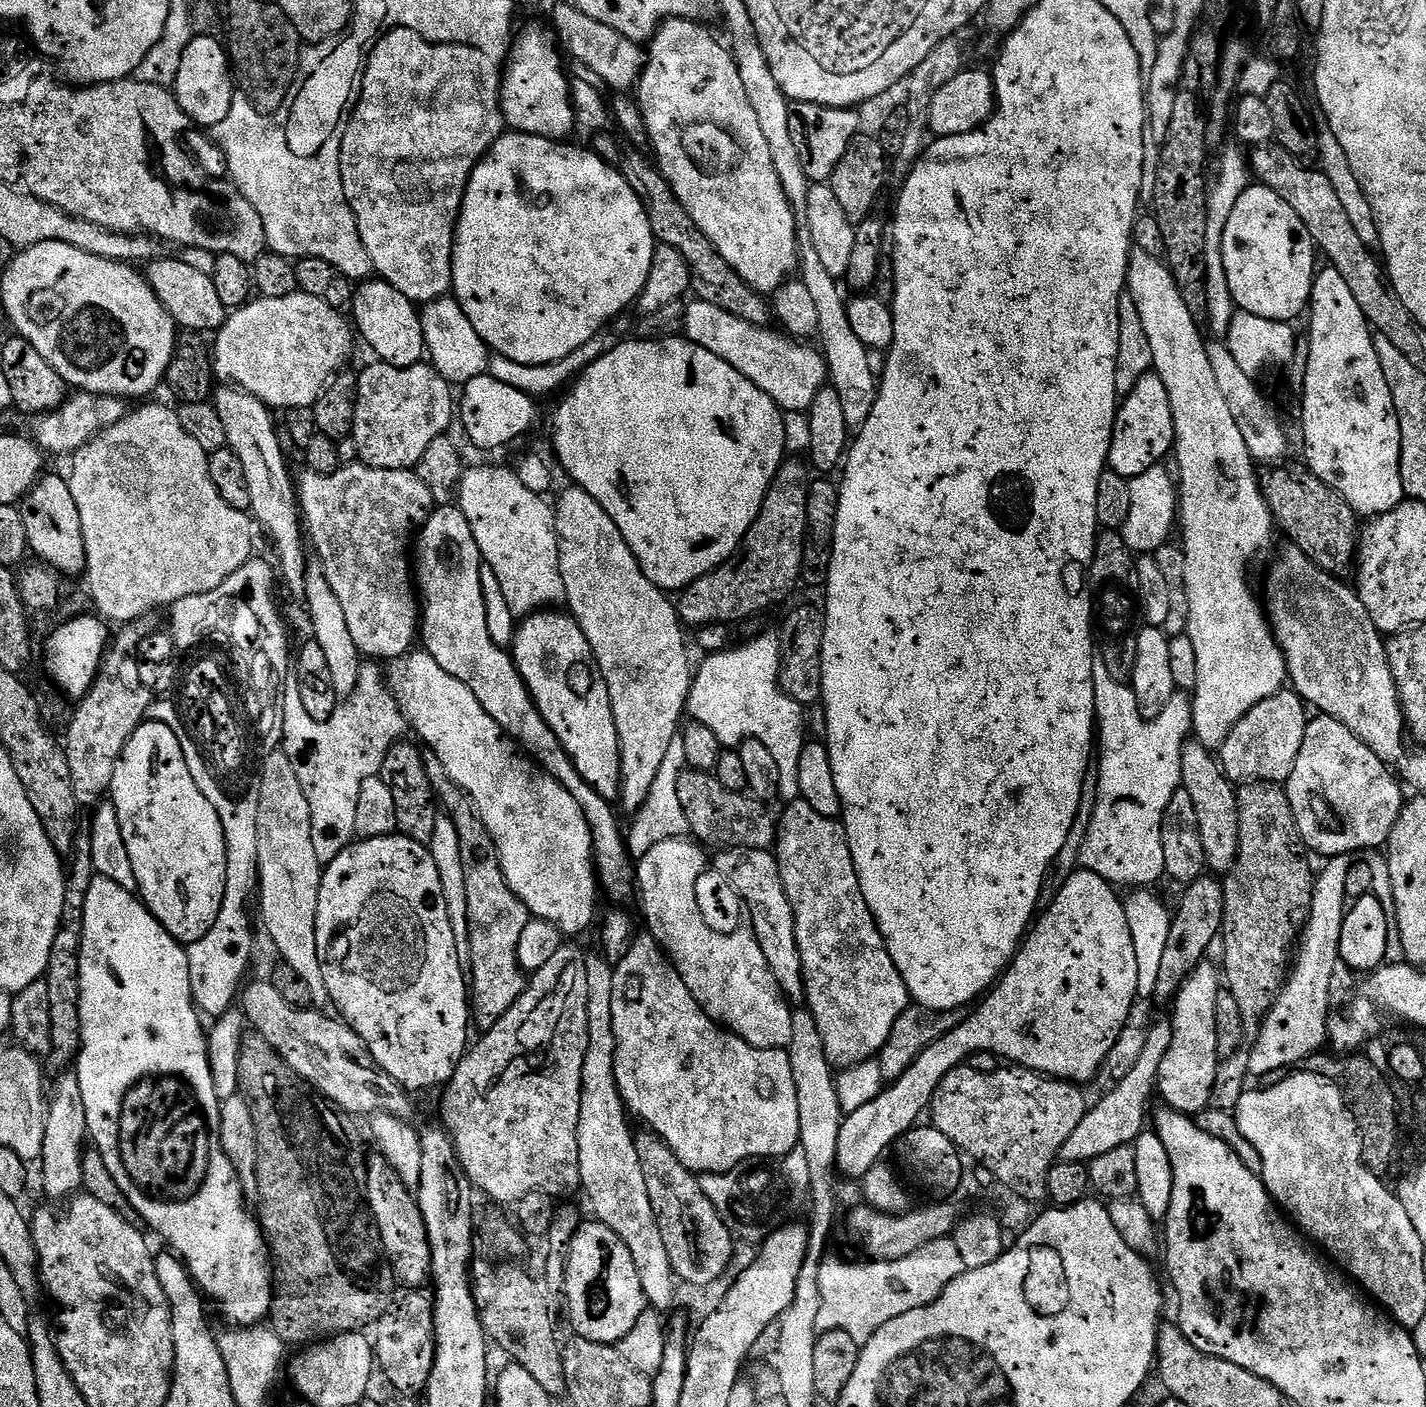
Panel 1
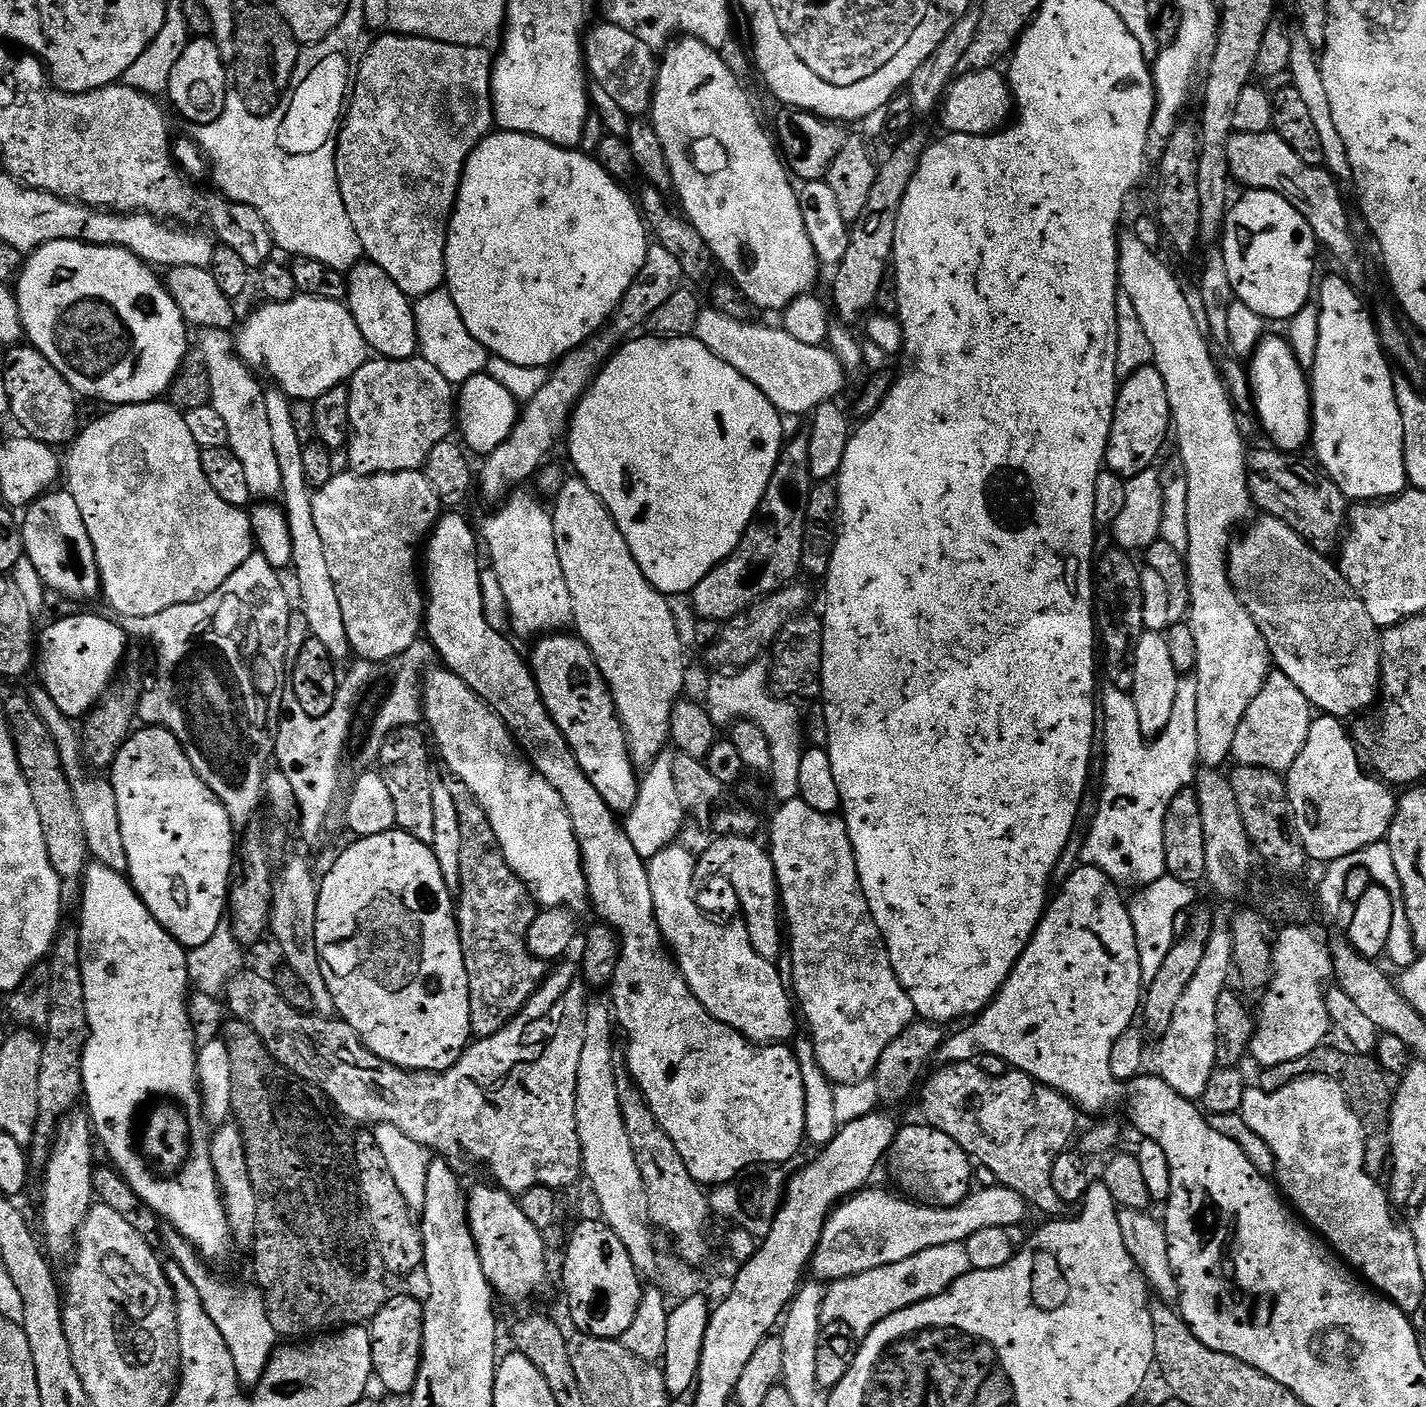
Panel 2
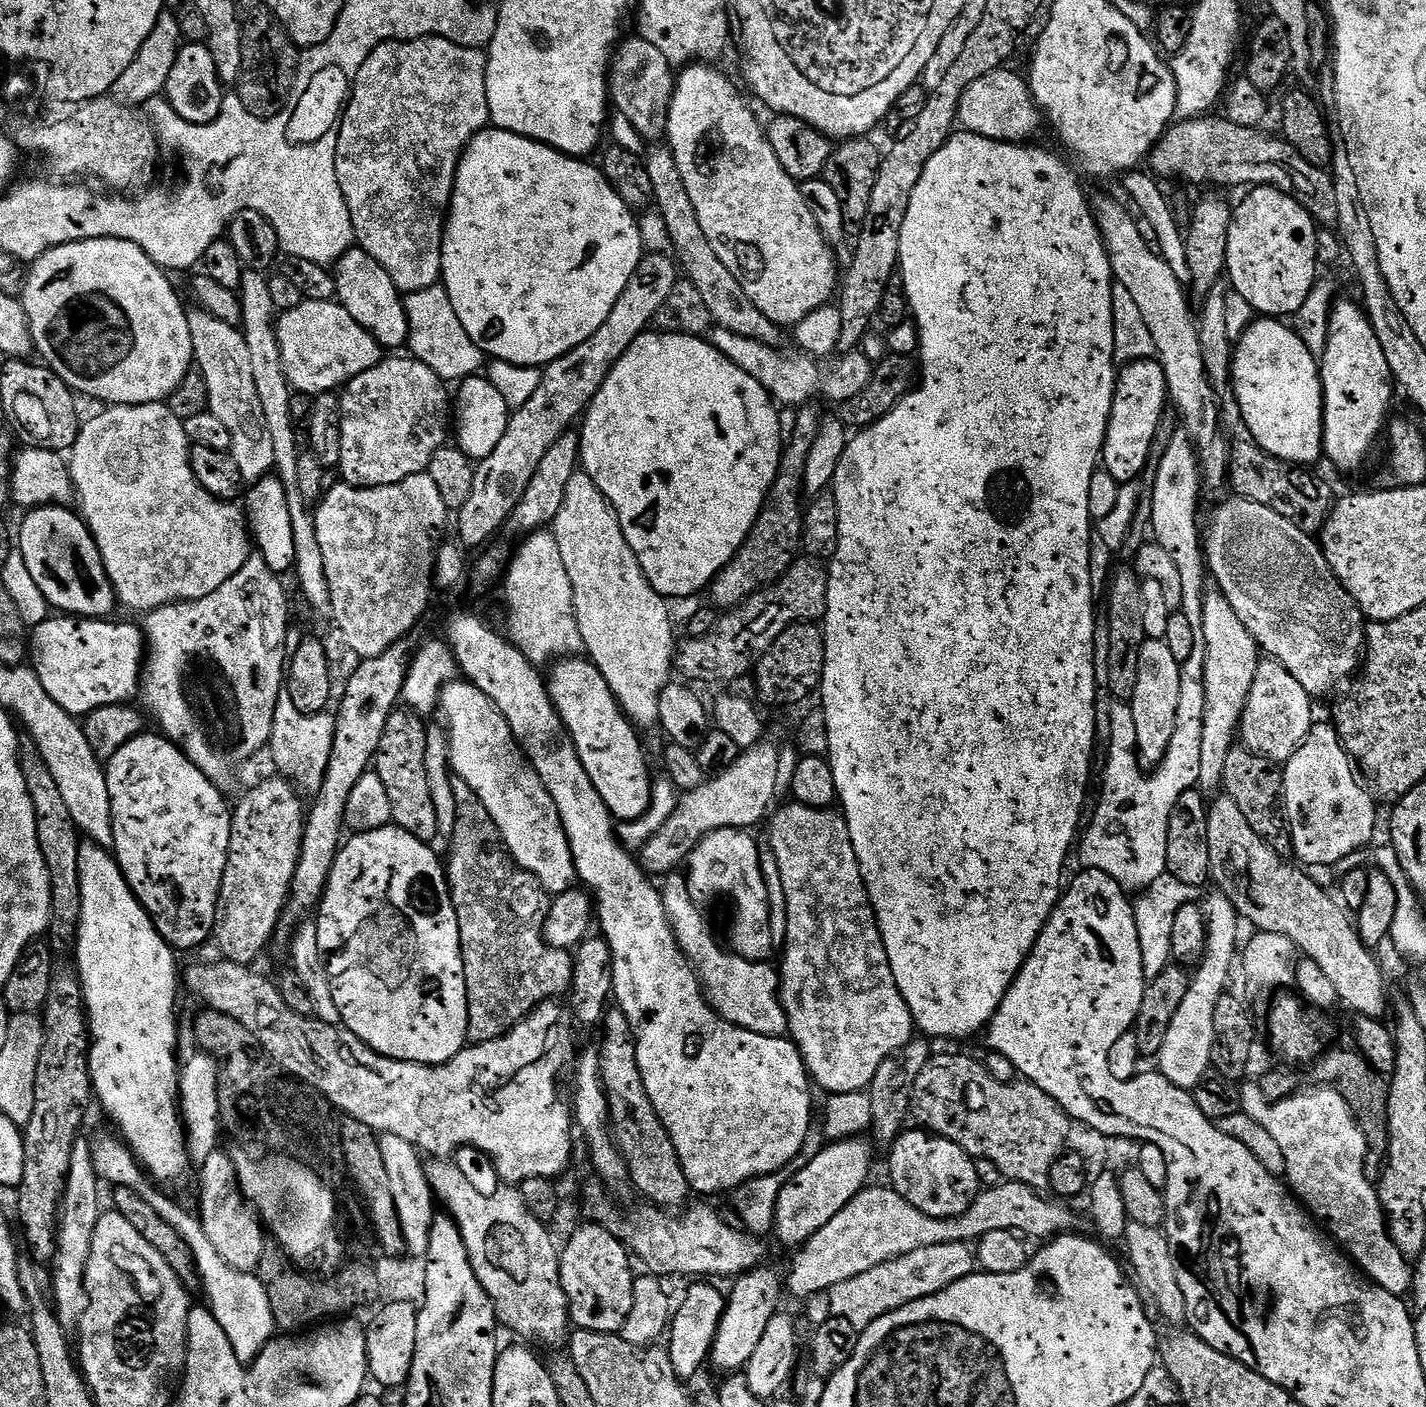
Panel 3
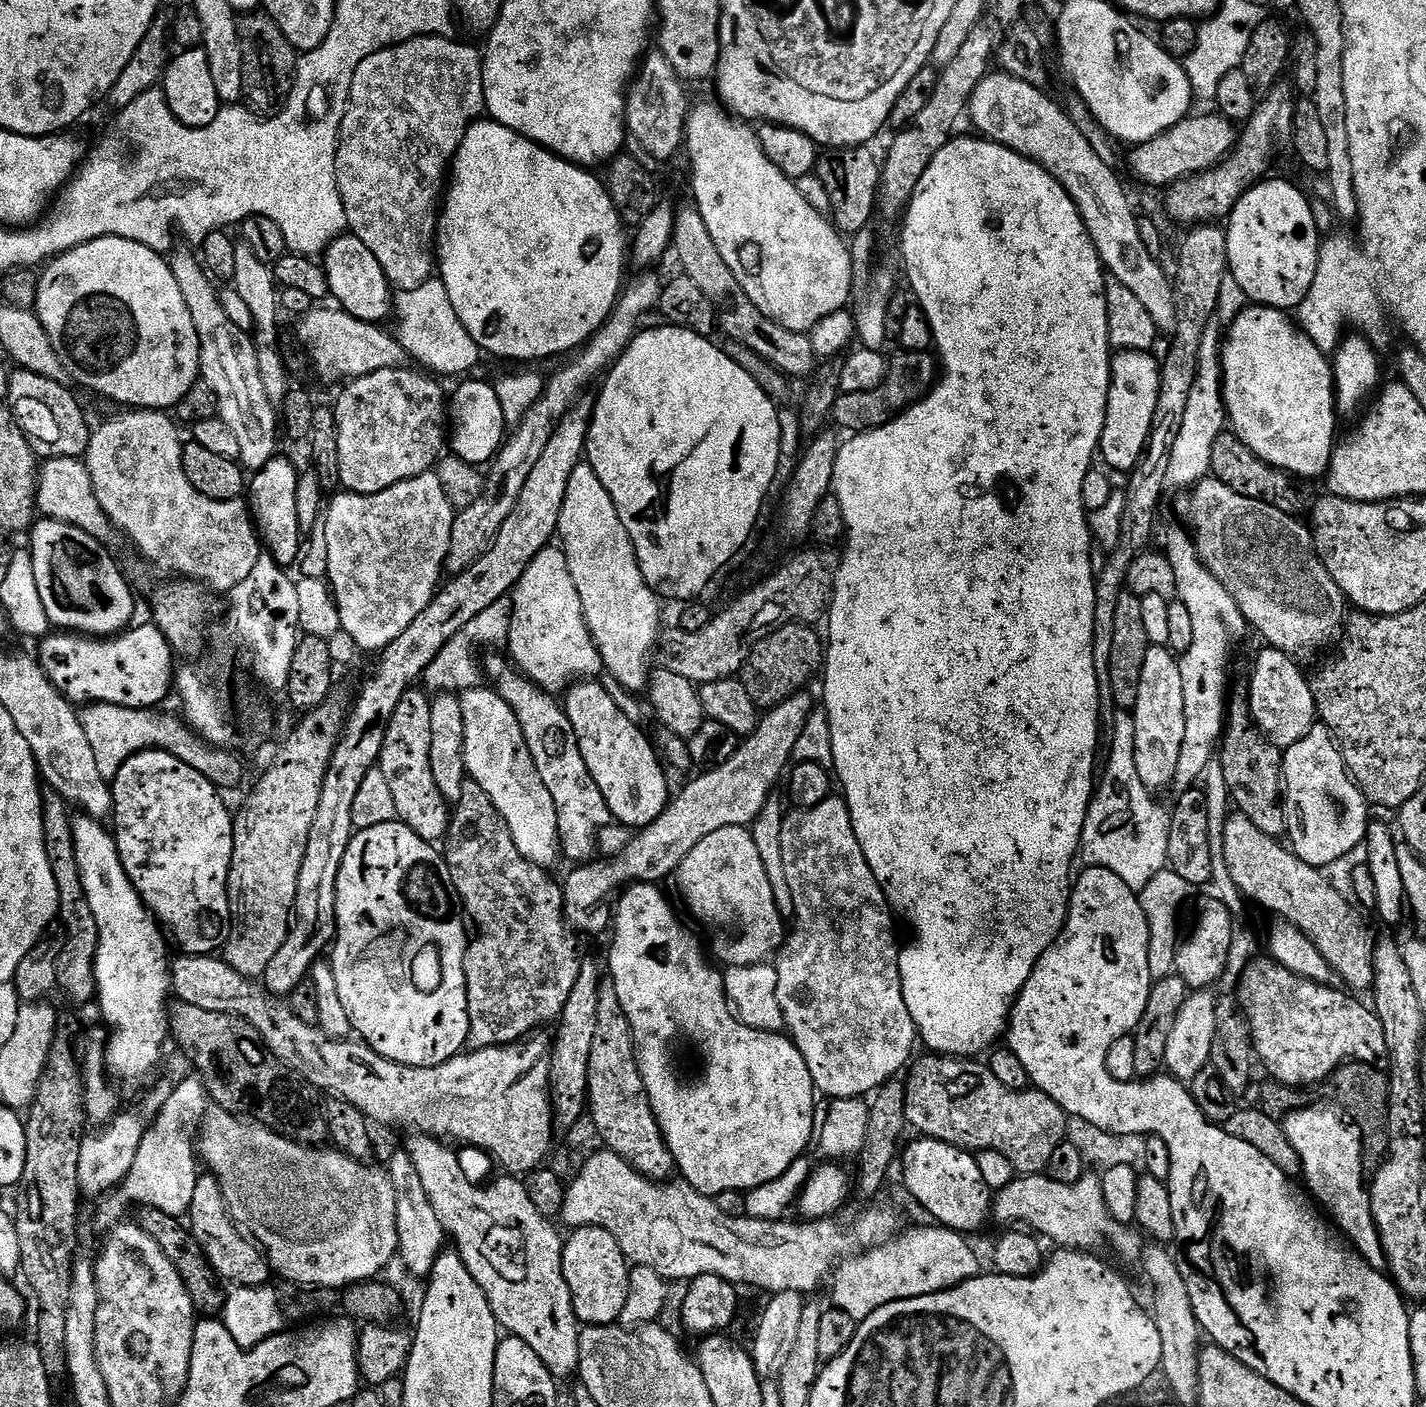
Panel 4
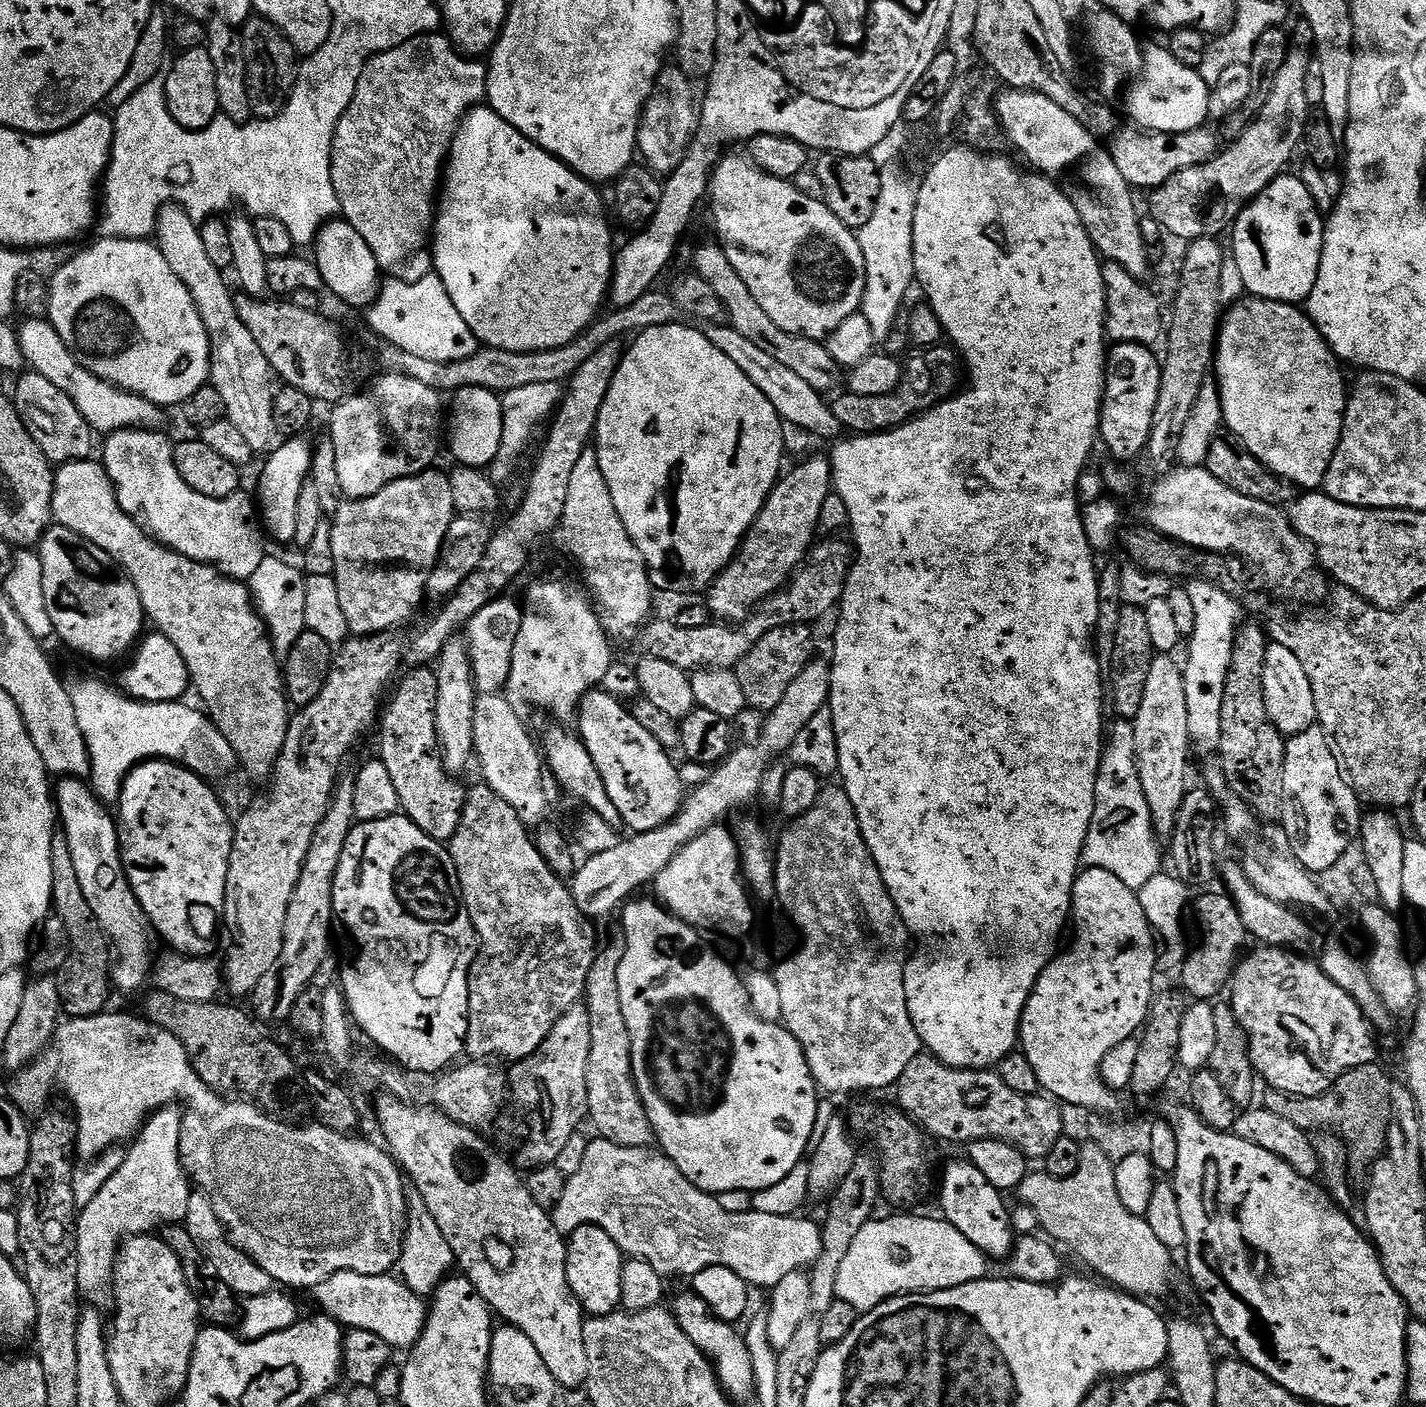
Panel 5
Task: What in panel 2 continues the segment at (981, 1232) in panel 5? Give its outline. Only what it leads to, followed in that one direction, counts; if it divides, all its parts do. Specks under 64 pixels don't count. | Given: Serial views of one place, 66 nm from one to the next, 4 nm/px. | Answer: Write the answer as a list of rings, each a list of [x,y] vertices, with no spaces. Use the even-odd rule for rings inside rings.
[[[927,1122],[920,1124],[908,1124],[897,1131],[893,1144],[886,1155],[886,1167],[892,1171],[896,1184],[901,1188],[899,1191],[905,1197],[911,1198],[922,1204],[929,1204],[932,1208],[945,1208],[962,1202],[968,1193],[974,1188],[974,1161],[972,1157],[950,1138],[950,1134],[942,1134],[942,1130],[932,1128]]]

